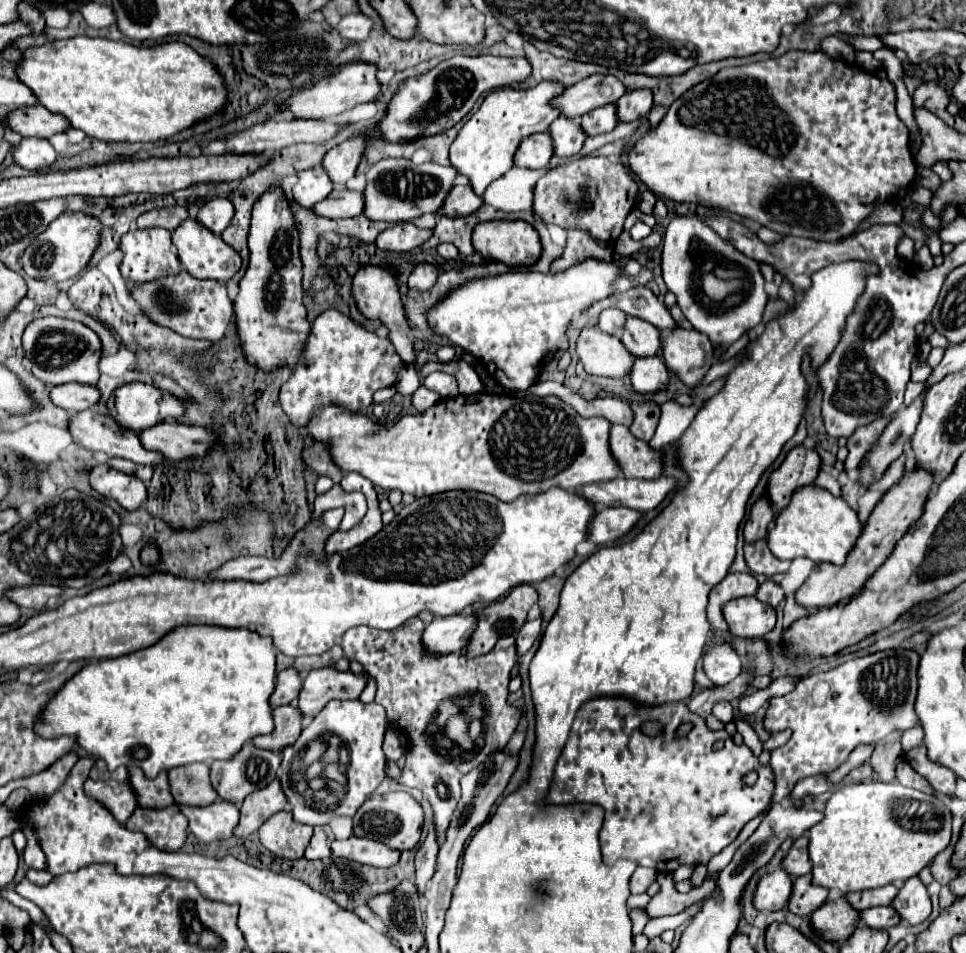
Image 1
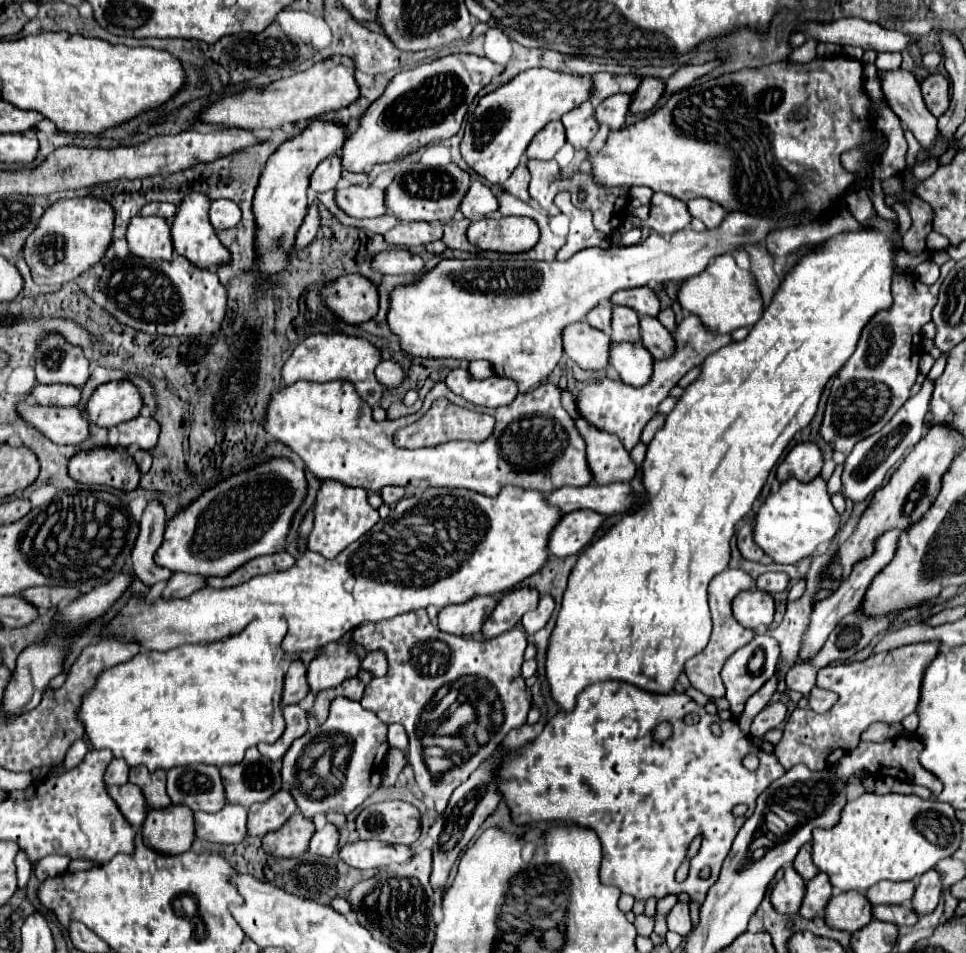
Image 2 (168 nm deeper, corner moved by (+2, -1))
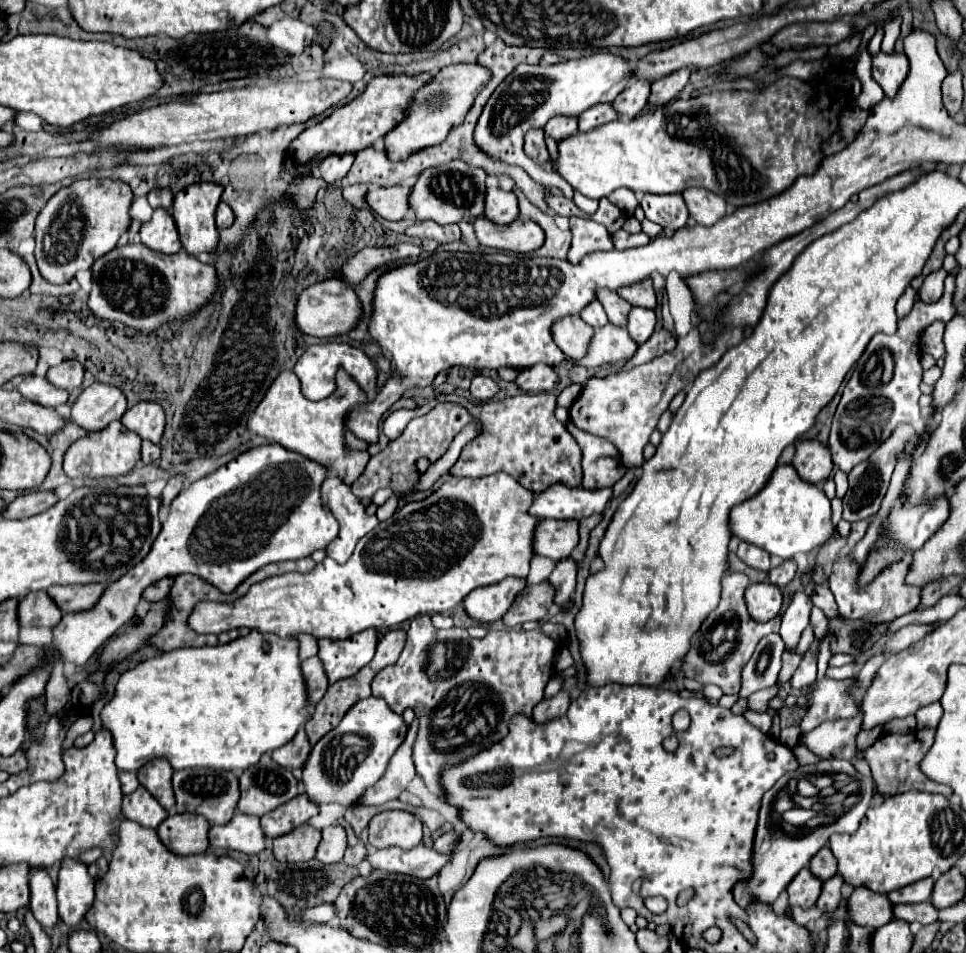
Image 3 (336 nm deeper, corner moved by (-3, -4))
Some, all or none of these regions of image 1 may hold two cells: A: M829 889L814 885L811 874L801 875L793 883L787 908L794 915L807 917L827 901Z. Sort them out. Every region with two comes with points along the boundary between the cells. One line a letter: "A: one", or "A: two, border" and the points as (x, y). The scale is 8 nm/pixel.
A: one

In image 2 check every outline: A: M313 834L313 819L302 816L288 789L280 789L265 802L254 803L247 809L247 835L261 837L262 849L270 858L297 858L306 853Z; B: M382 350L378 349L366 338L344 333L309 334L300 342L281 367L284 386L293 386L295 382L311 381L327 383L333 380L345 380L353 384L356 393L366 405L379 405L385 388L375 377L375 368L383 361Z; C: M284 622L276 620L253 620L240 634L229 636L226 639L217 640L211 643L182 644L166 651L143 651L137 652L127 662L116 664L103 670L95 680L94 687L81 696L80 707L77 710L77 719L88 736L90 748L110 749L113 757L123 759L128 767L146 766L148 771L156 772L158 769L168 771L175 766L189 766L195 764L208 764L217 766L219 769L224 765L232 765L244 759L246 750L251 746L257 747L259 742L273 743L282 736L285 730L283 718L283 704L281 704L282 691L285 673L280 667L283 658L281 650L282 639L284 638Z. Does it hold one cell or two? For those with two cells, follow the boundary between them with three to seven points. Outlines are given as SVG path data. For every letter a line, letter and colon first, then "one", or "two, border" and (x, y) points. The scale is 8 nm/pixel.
A: two, border (297, 809), (280, 827), (266, 832), (261, 837)
B: one
C: one

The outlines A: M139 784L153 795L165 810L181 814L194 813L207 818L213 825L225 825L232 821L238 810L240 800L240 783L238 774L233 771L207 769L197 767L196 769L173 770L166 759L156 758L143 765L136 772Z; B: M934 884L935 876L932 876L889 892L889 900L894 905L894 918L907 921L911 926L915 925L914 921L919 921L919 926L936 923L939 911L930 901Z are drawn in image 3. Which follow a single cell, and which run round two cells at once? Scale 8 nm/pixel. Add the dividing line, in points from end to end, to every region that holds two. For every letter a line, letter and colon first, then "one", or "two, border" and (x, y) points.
A: two, border (174, 770), (171, 776), (171, 787), (175, 800), (175, 812)
B: two, border (929, 900), (911, 903), (894, 905)

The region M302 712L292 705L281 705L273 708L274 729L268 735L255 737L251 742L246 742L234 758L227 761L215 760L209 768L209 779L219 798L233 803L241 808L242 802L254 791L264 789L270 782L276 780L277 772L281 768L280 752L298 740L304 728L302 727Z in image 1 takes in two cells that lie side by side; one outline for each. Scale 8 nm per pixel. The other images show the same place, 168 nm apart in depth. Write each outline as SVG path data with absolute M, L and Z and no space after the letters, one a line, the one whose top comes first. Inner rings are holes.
M292 705L273 708L274 729L268 735L260 735L252 740L253 745L275 753L282 752L287 746L298 740L302 727L302 712Z
M251 741L246 742L240 748L240 752L235 754L234 758L227 761L215 760L209 768L209 779L219 798L241 808L246 797L250 796L254 791L266 788L267 785L270 785L270 782L276 780L276 774L280 771L280 768L280 753L255 747Z

